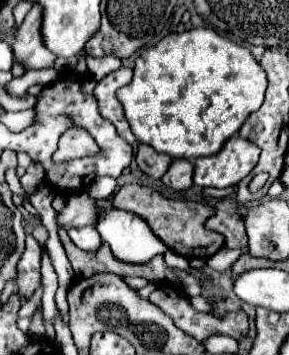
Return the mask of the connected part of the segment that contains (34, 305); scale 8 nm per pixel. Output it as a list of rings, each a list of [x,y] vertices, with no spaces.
[[[42,285],[22,303],[22,309],[20,309],[20,317],[32,317],[34,315],[34,311],[38,309],[38,305],[40,305],[40,301],[42,301]]]

